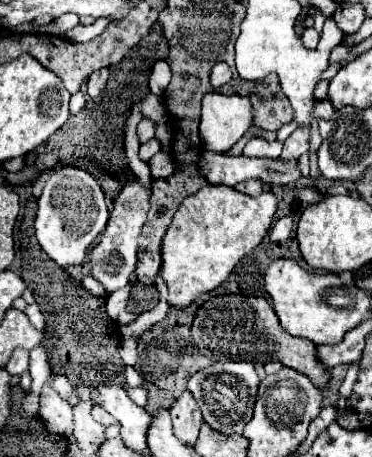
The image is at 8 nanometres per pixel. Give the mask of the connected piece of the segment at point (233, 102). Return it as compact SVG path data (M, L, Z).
M208 93L202 99L200 139L204 149L224 153L254 125L254 107L244 95Z

